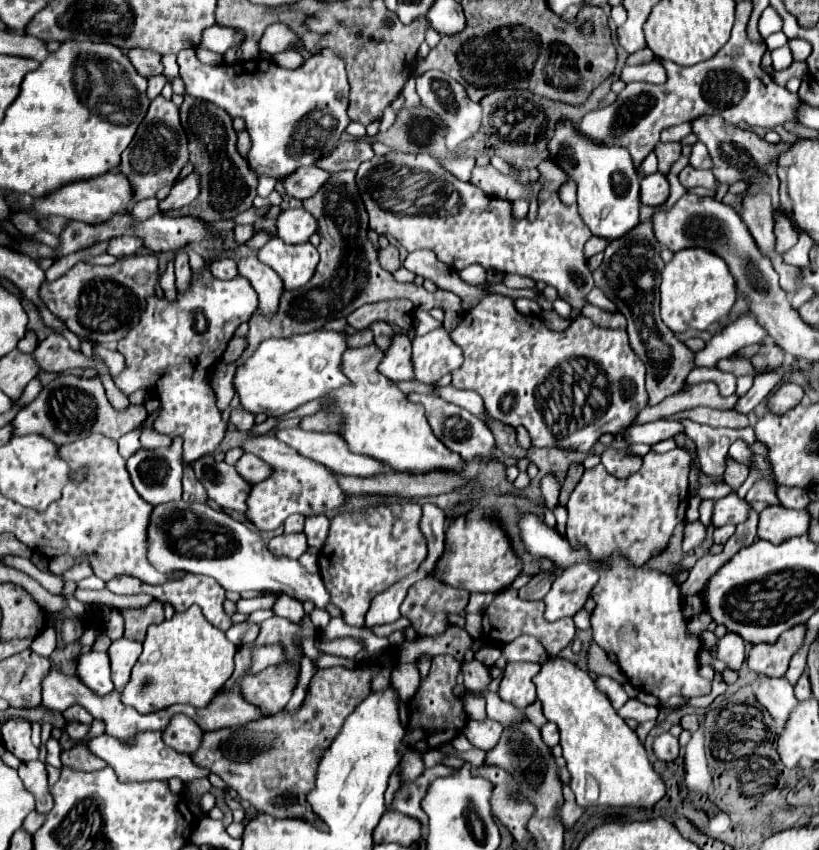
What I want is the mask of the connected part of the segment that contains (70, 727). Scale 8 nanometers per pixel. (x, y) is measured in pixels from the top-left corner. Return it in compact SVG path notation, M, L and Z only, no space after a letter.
M68 722L66 724L66 732L70 738L74 740L84 740L90 732L90 724L80 724L80 722Z

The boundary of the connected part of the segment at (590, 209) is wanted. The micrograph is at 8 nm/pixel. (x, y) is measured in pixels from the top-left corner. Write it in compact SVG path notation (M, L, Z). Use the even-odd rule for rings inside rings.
M568 122L558 124L558 132L554 134L554 140L550 140L550 158L578 184L578 214L582 222L590 228L590 232L604 240L618 240L624 234L628 234L632 228L640 222L640 178L634 172L634 166L630 164L630 154L624 148L610 148L606 144L590 144L590 140L582 140L574 128L570 128Z

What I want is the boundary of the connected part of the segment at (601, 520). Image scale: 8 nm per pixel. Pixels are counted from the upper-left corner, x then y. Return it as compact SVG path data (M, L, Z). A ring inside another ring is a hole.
M674 450L666 454L650 452L644 456L644 464L638 472L628 478L616 478L606 472L602 464L584 470L582 480L574 488L568 500L568 526L566 536L572 548L588 548L592 560L600 562L608 560L612 554L620 554L632 564L640 568L650 556L656 556L662 548L666 548L674 528L684 520L688 508L688 472L690 472L690 454L686 450Z

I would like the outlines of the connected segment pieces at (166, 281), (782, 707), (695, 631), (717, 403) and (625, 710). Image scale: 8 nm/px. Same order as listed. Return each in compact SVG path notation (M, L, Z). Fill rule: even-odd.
M170 258L168 264L166 264L166 272L160 278L160 288L164 290L164 294L170 300L174 300L174 290L176 290L176 284L174 284L174 258Z
M760 676L754 696L762 704L762 708L768 710L768 714L776 720L778 726L786 724L786 716L798 704L798 700L794 700L794 688L792 684L788 684L786 678Z
M702 612L702 614L698 614L698 616L694 616L694 618L688 622L688 628L686 628L688 636L698 638L698 636L708 628L708 624L710 624L710 622L712 622L712 620L710 620L710 616L706 616L704 612Z
M702 382L702 384L688 386L686 392L678 392L674 396L668 396L666 400L662 400L662 404L656 404L656 408L644 408L632 424L644 424L644 422L658 420L658 418L688 410L688 408L696 408L696 406L710 406L710 408L718 408L718 410L728 410L728 408L734 408L736 400L738 400L736 396L722 398L718 394L718 386L714 382Z
M630 698L620 710L618 714L622 718L634 718L638 722L646 722L646 720L656 720L658 718L658 708L656 706L646 706L642 702L638 702L636 698Z

